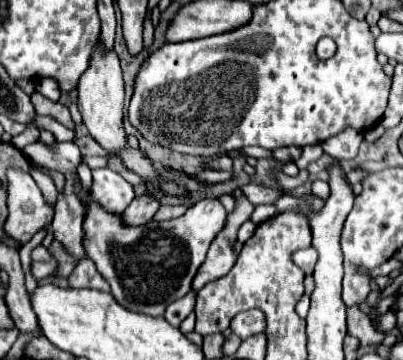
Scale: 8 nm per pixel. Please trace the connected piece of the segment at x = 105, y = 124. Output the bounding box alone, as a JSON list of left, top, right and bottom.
[77,39,159,181]

